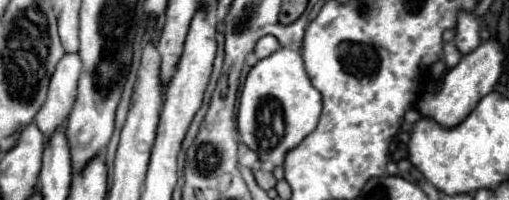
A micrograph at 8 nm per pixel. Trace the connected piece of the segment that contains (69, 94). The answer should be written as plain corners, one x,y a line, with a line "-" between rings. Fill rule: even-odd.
66,53
56,65
46,103
34,119
46,137
50,137
52,131
68,119
76,97
76,81
80,75
80,67
82,61
78,53

